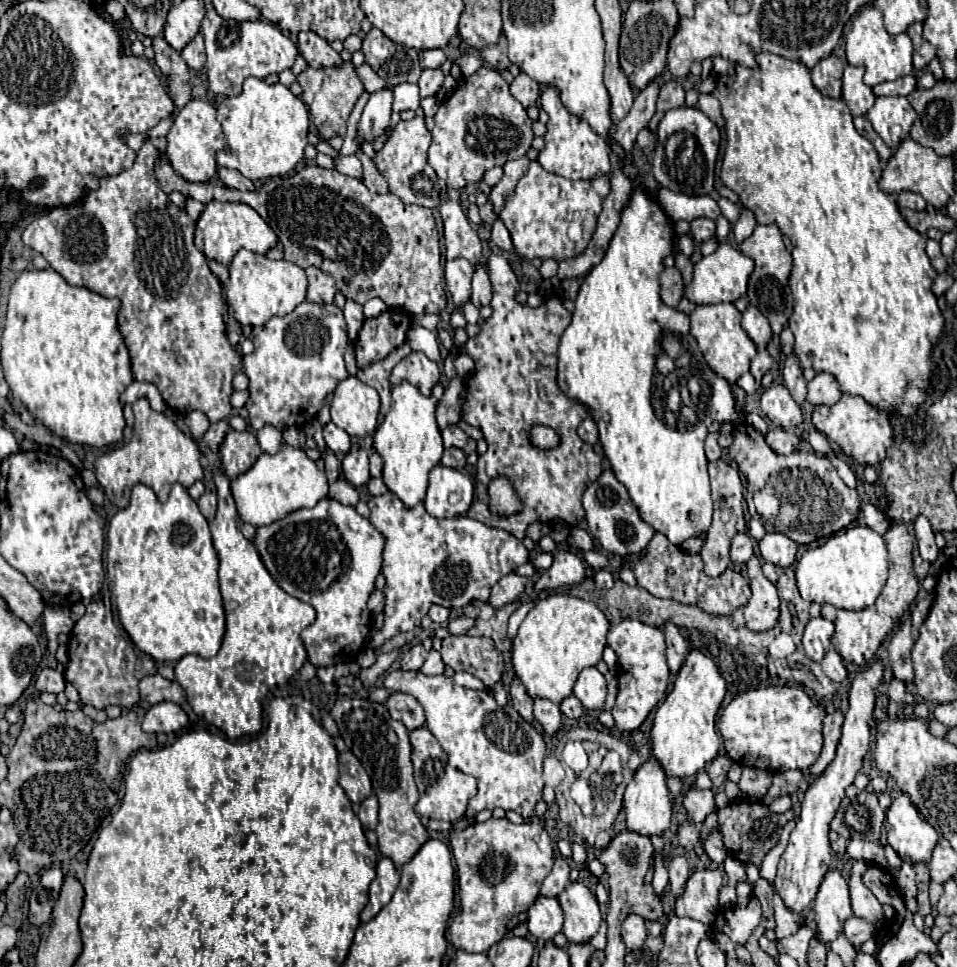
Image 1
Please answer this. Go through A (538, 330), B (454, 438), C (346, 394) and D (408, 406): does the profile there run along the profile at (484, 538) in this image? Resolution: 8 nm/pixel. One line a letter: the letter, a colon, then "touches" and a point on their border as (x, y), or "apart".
A: touches (493, 527)
B: apart
C: apart
D: touches (402, 501)

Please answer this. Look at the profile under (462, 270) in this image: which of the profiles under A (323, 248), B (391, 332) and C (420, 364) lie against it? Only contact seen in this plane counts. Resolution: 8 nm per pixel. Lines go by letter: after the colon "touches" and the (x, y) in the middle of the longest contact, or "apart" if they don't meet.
A: touches (443, 282)
B: apart
C: apart

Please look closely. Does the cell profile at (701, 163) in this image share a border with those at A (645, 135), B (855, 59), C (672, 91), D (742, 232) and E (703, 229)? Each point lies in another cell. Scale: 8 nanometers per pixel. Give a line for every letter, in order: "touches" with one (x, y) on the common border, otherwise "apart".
A: touches (655, 144)
B: apart
C: touches (665, 113)
D: apart
E: apart

